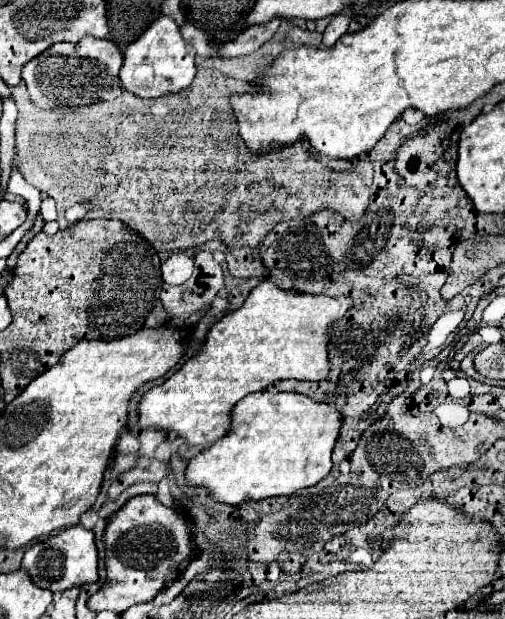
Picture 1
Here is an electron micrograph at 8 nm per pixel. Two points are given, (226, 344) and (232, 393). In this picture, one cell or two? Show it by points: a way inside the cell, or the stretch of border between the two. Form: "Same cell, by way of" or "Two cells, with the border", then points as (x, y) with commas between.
Same cell, by way of (242, 375), (239, 384)

